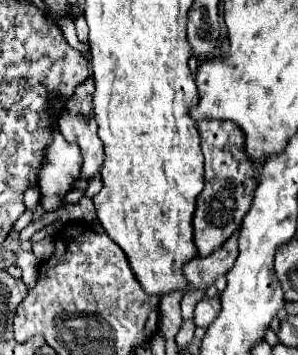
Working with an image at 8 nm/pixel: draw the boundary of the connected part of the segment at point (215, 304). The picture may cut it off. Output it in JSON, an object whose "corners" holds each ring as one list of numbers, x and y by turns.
{"corners":[[219,295,217,297,203,297,195,307,195,325,205,329,213,319,217,319,219,311,221,311]]}

